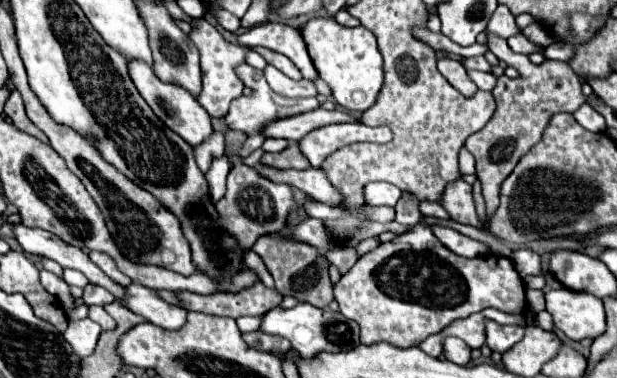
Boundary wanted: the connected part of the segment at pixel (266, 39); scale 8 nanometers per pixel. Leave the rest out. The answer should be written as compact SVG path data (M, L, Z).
M262 23L262 25L256 25L236 37L238 37L238 43L242 43L242 45L268 47L272 51L286 55L290 61L294 61L294 65L310 81L318 77L318 73L308 57L308 51L306 51L300 31L286 23Z

